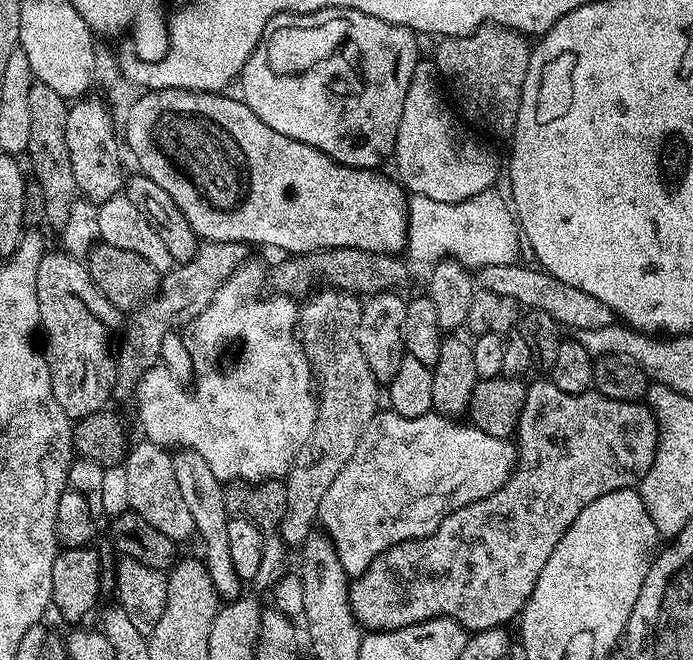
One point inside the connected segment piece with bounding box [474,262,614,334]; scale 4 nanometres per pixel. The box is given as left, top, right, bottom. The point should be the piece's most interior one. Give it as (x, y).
(534, 288)

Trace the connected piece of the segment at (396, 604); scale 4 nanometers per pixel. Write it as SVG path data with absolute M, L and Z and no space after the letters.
M548 378L536 380L533 384L529 383L526 387L526 400L522 402L522 414L518 418L518 426L514 433L514 443L518 449L516 466L508 475L507 482L494 494L454 510L454 514L445 518L429 536L424 536L421 540L404 540L401 544L387 548L378 559L372 560L367 570L351 581L348 590L348 598L356 623L361 629L374 632L389 632L395 628L405 628L411 624L433 620L439 616L449 616L452 620L457 620L461 626L468 629L469 633L510 625L511 620L513 623L523 612L534 590L534 582L538 582L538 574L542 574L542 566L546 566L550 554L554 554L554 546L562 542L562 534L570 530L574 518L578 518L578 514L582 514L582 510L586 510L586 506L590 506L590 502L594 502L602 494L610 494L614 490L623 488L635 489L640 479L646 474L646 470L650 470L654 462L656 444L660 439L662 439L662 433L656 429L655 415L647 403L634 400L622 402L614 398L606 398L601 392L595 390L582 394L566 394L566 390L558 390L558 386L554 386Z

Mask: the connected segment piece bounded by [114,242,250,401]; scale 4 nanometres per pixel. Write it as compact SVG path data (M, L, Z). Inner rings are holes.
M201 243L190 262L174 266L169 272L163 273L159 289L153 299L144 301L144 303L127 313L128 321L124 324L124 345L120 349L117 347L114 352L116 362L114 396L117 401L119 399L124 400L127 396L129 399L138 386L142 374L146 374L146 370L155 368L161 363L160 347L162 346L163 336L167 332L183 329L194 317L202 314L202 310L206 310L206 306L210 306L210 302L216 291L220 289L220 285L226 283L230 274L234 274L234 270L249 259L248 252L250 252L250 248L246 244Z

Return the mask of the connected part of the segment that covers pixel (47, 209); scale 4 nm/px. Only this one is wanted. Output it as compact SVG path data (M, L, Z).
M39 82L30 86L30 142L26 159L32 163L32 172L36 175L36 184L40 187L40 200L44 203L44 220L53 230L62 229L69 219L70 208L78 199L74 170L70 166L70 150L66 150L66 114L69 101L60 97L55 90Z

